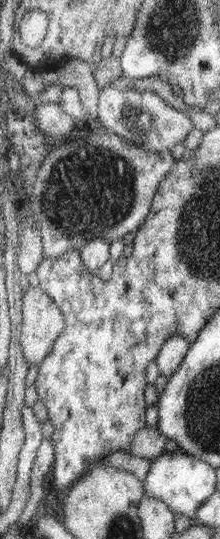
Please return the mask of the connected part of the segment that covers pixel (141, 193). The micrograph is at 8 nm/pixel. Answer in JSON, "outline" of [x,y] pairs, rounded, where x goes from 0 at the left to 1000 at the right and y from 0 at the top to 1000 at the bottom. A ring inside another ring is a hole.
{"outline":[[[450,236],[395,250],[345,249],[273,262],[264,275],[195,297],[173,315],[173,334],[155,338],[155,353],[136,356],[145,375],[118,375],[118,397],[150,404],[145,410],[164,410],[191,432],[200,479],[255,481],[309,466],[391,456],[418,443],[464,442],[505,449],[550,443],[582,430],[618,430],[677,404],[682,391],[695,391],[718,349],[800,299],[773,278],[691,282],[650,267],[618,269],[609,256],[564,260],[555,252]]]}

